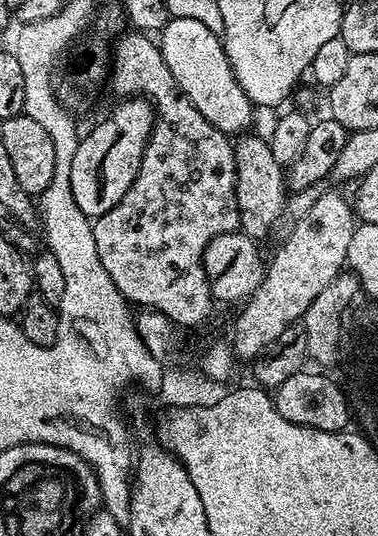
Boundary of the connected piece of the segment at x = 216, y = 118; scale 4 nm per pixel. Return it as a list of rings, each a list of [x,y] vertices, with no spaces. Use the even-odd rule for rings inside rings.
[[[170,17],[161,29],[160,46],[168,69],[172,69],[172,77],[176,77],[176,85],[180,85],[188,101],[196,105],[208,122],[231,137],[249,128],[246,126],[253,121],[256,108],[244,89],[240,89],[240,81],[236,81],[232,73],[232,65],[219,35],[200,21],[192,21],[192,17]]]

